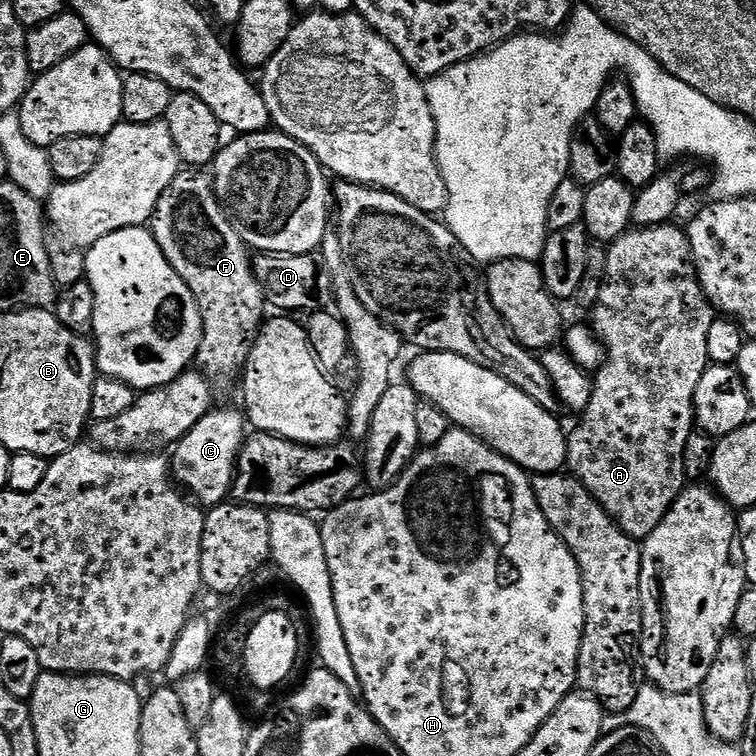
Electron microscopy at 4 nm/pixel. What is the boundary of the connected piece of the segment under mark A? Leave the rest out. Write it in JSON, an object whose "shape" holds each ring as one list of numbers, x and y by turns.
{"shape":[[676,222,656,224,652,228,633,227,607,245,606,257,607,264,600,281,599,295,594,300,596,309,593,310,592,320,590,320,591,327,596,336,599,337,606,355,604,363,594,373,592,397,588,403,588,409,579,417,580,425,573,432,567,433,568,459,566,468,578,482,582,482,582,486,586,486,586,490,590,490,590,494,604,507,606,514,610,514,610,518,614,518,616,525,633,540,640,542,660,525,662,518,666,518,670,506,680,497,680,493,686,487,684,475,686,438,690,438,690,434,694,431,696,419,694,390,698,390,698,382,702,379,702,374,710,363,706,350,706,334,710,334,710,326,714,319,714,305,704,293,704,288,700,285,700,279,696,276,695,267,692,265,692,251,690,250,688,233,681,225,679,228]]}

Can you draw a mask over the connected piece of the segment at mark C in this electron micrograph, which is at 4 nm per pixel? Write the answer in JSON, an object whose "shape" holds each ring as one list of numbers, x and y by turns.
{"shape":[[213,407,194,430,177,440,170,456,170,467,181,489,197,504,211,510,225,503,232,495,232,484,237,474,237,460,246,437,246,416,239,407]]}

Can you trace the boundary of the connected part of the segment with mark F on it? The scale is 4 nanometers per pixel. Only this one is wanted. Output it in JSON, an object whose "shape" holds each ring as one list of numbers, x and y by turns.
{"shape":[[182,170,176,175,176,181,158,198,158,206,150,221,150,231,158,242,160,253,166,254,166,262,174,266,176,279,198,302,200,321,204,329,200,345,196,351,195,367,208,380,214,382,217,389,228,388,241,379,244,364,250,358,252,344,256,334,265,323,264,291,256,277,254,256,240,237,240,230,225,212,216,195,213,177,204,170]]}

